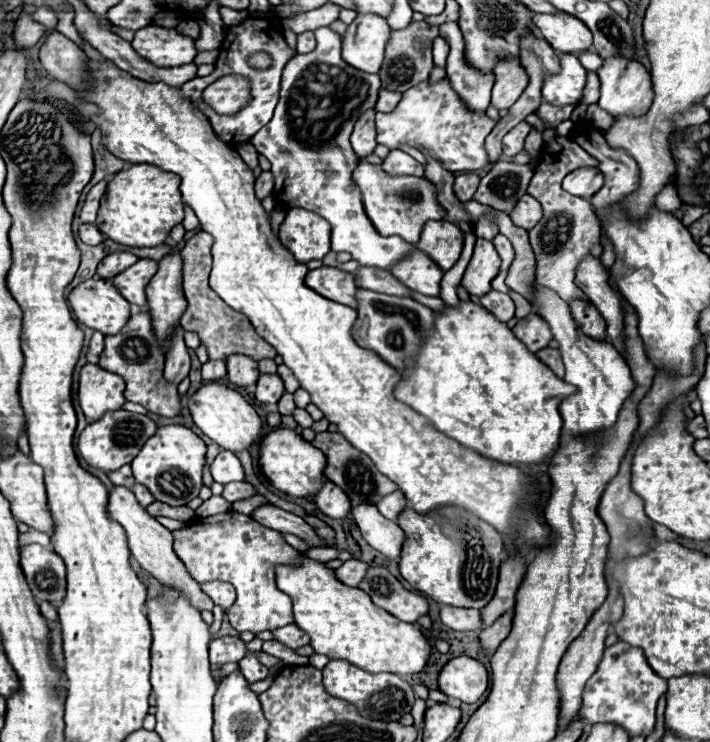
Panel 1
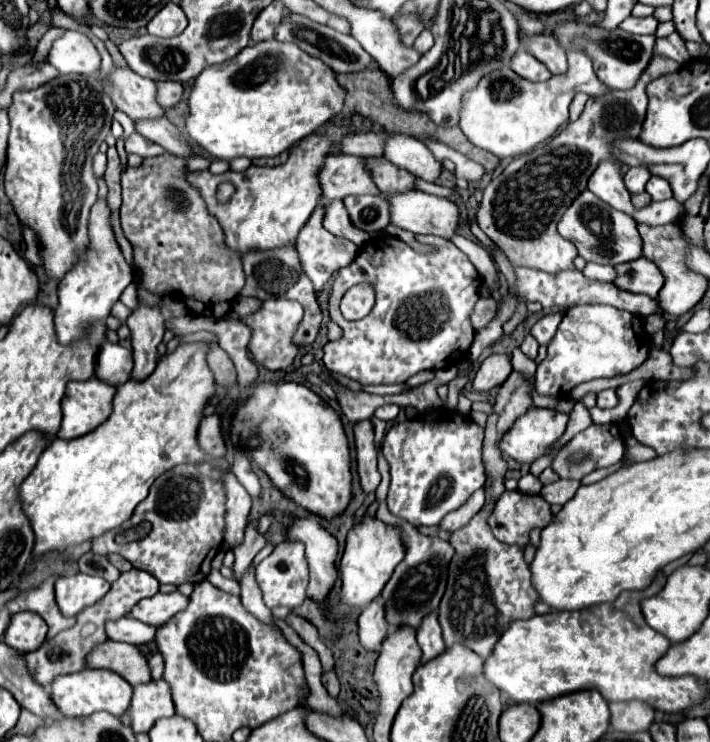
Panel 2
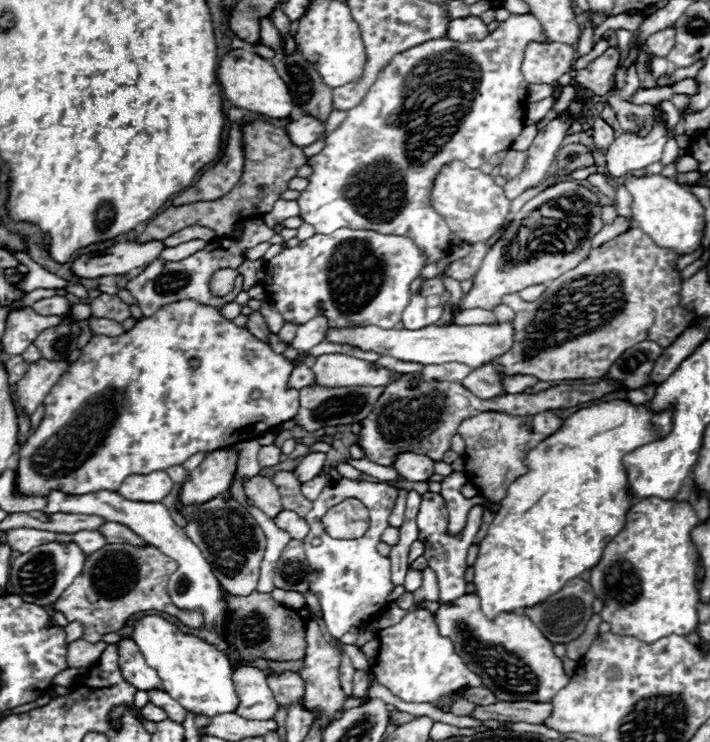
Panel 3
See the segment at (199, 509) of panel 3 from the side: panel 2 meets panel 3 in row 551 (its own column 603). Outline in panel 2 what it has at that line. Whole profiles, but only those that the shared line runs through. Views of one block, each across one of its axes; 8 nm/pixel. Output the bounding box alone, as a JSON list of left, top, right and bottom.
[558,190,642,266]

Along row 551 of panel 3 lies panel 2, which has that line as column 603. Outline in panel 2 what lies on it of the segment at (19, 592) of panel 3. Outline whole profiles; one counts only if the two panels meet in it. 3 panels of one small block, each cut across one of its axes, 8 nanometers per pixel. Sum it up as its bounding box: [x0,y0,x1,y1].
[554,20,656,90]

